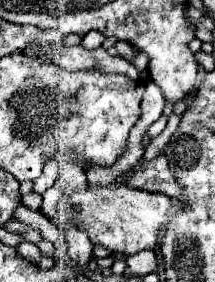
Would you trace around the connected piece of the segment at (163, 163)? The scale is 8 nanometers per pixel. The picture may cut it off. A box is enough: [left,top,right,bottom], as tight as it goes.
[130,156,186,204]

